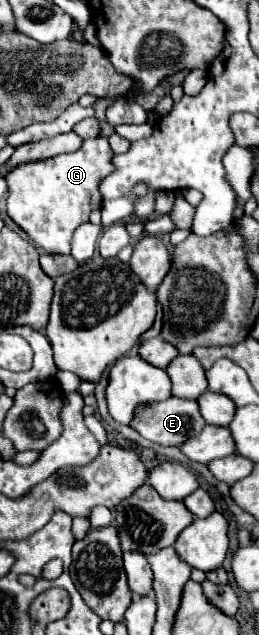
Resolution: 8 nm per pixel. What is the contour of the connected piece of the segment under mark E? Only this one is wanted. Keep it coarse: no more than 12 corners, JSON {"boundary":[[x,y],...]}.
{"boundary":[[169,397],[131,427],[159,445],[183,445],[205,427],[197,401]]}

